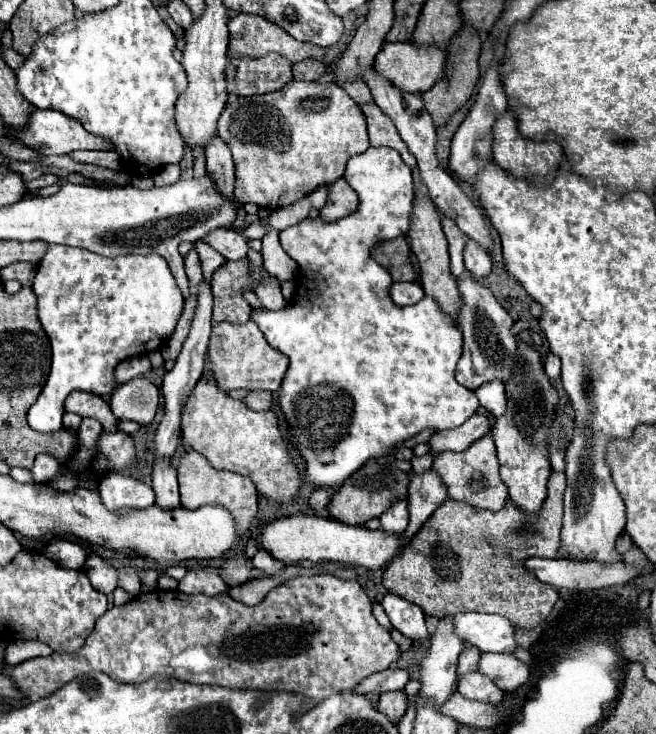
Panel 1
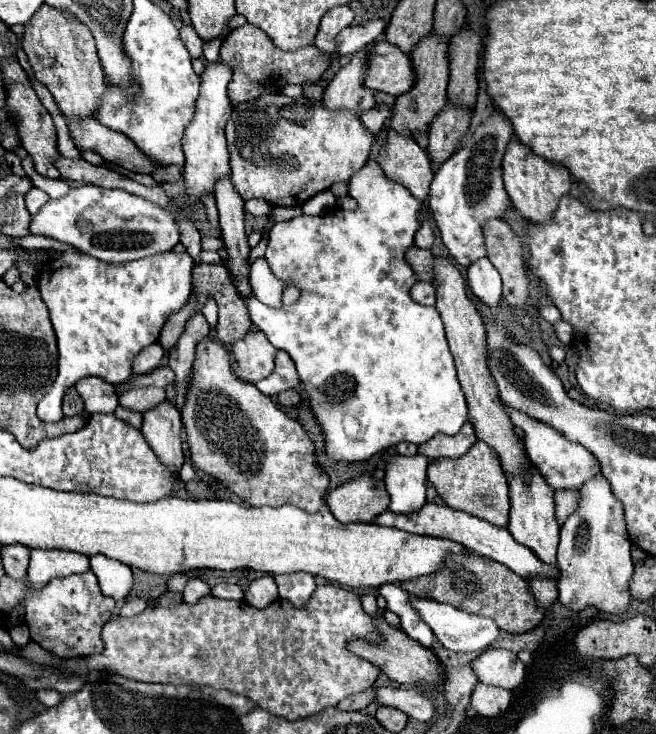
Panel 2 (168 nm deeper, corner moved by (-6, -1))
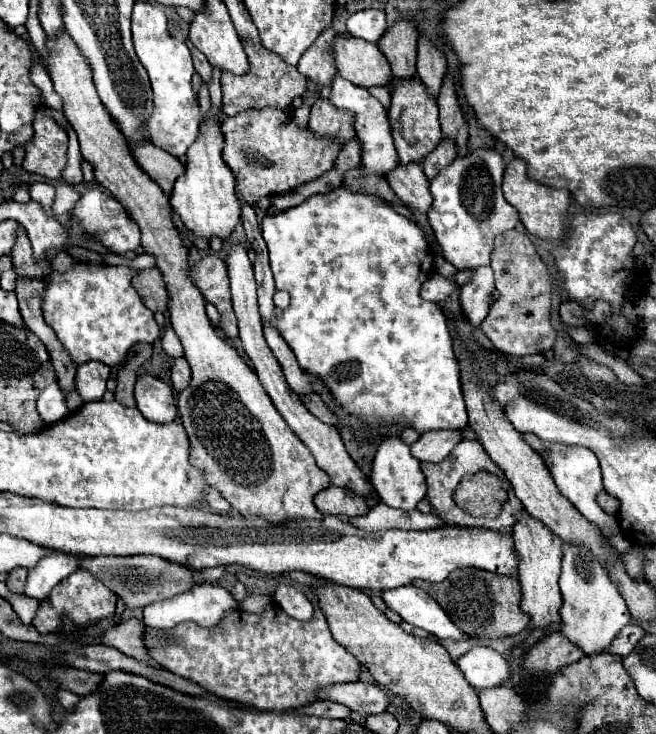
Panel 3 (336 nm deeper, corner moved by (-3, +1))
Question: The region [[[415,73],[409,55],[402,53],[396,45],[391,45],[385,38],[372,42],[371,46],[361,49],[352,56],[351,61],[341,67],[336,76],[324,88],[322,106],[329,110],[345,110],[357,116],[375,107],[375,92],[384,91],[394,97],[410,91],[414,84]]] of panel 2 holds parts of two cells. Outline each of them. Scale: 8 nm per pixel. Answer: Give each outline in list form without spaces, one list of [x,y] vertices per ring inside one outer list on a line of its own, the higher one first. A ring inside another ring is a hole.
[[[383,37],[366,48],[365,87],[374,92],[390,93],[394,97],[412,89],[415,73],[409,55],[402,53]]]
[[[367,48],[352,56],[324,88],[322,106],[329,110],[345,110],[357,116],[375,107],[375,92],[364,85]]]

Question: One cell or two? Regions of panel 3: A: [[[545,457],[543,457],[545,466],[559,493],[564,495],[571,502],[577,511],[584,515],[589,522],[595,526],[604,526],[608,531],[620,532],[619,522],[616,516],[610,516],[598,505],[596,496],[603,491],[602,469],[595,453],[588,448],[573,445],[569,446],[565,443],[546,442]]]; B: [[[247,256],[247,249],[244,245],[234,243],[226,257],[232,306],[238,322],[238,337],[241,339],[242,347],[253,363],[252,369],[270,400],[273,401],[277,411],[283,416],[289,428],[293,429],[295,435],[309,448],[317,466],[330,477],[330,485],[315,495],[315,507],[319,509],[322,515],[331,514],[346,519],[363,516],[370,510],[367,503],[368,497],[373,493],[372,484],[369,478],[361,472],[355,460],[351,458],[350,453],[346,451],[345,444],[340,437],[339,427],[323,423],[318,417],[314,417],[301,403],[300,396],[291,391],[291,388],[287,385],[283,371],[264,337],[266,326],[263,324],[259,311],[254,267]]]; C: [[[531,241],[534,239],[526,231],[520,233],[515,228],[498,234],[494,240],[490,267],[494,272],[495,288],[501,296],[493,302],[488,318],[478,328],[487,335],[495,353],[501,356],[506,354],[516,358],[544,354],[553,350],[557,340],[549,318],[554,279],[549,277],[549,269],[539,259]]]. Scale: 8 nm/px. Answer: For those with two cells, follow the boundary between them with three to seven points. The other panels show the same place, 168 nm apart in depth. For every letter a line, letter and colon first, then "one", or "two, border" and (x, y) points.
A: one
B: two, border (330, 484), (347, 486), (367, 498)
C: one

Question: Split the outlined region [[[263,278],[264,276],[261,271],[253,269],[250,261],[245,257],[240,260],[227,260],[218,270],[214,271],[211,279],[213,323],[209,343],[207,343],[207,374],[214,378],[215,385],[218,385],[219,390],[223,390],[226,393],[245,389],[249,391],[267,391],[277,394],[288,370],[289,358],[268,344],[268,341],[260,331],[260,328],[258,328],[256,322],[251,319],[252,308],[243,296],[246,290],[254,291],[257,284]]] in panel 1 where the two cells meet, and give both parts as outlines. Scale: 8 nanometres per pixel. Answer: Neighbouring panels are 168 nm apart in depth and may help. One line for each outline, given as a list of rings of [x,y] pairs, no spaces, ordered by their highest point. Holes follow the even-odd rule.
[[[248,258],[240,260],[227,260],[218,270],[214,271],[211,279],[213,293],[213,323],[232,322],[233,324],[244,324],[251,319],[252,308],[246,302],[243,294],[247,291],[254,291],[257,284],[263,280],[264,276],[259,270],[252,268]]]
[[[252,319],[244,324],[212,323],[206,362],[207,374],[214,378],[219,390],[226,393],[245,389],[277,394],[289,366],[289,358],[268,344]]]

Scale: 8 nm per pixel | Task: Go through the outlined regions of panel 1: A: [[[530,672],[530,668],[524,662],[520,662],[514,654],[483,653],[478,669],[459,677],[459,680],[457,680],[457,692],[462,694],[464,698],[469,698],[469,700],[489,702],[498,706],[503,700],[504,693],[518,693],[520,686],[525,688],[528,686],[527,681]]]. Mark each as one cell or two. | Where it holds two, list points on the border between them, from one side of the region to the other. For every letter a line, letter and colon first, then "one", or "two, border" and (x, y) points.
A: two, border (477, 670), (484, 673), (503, 693)

